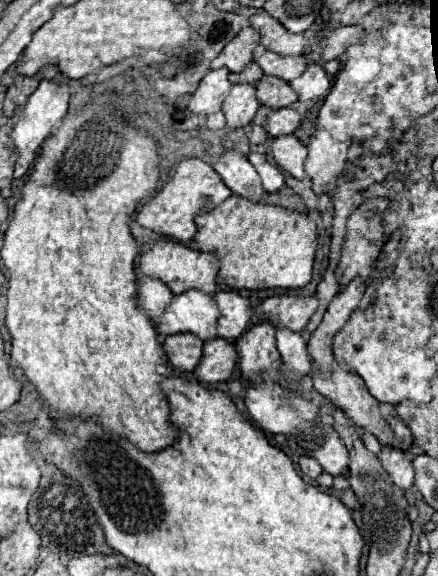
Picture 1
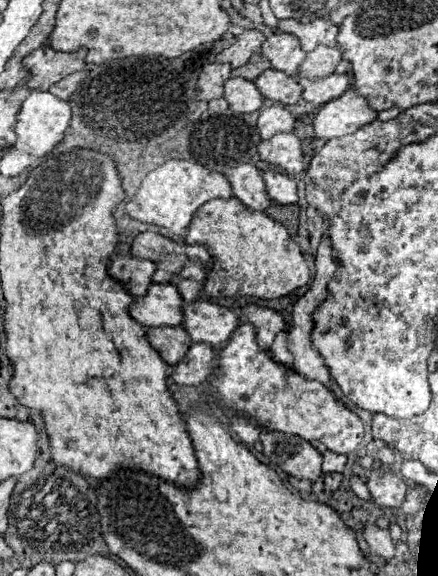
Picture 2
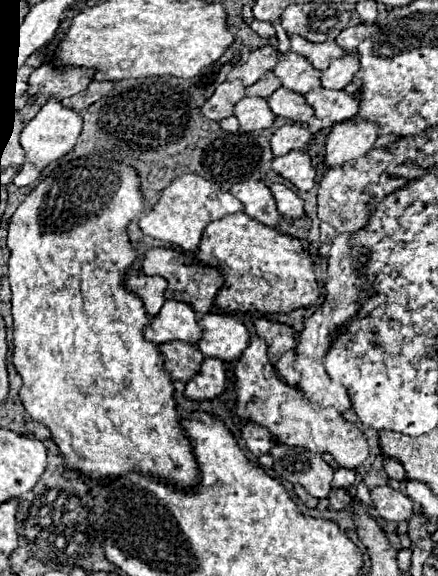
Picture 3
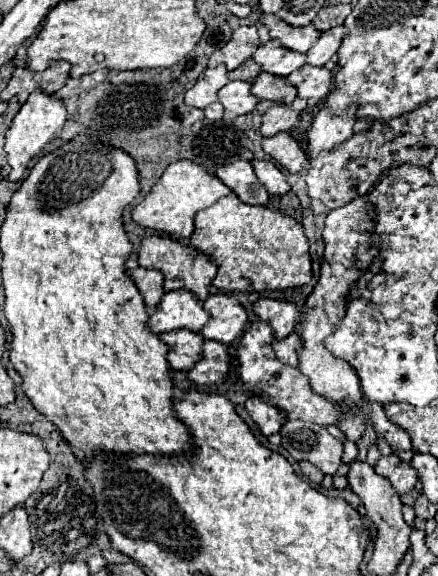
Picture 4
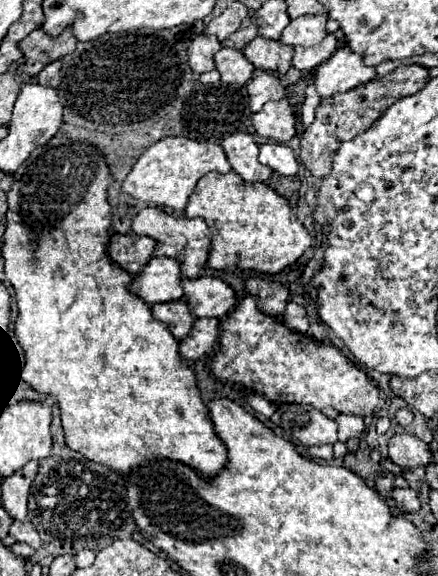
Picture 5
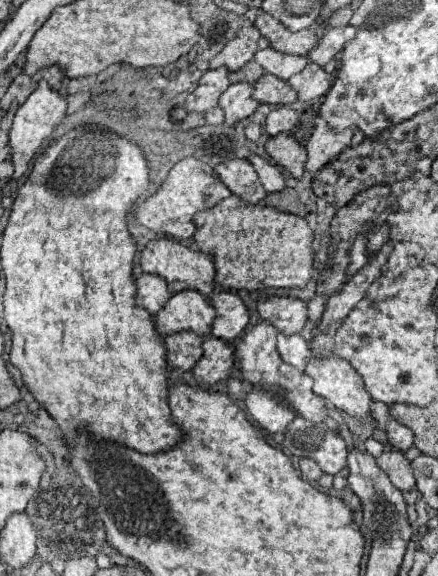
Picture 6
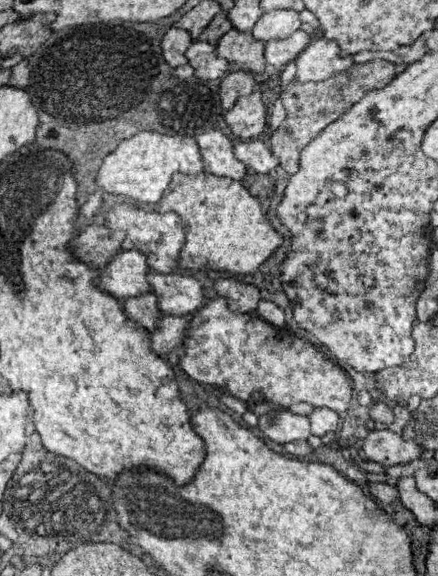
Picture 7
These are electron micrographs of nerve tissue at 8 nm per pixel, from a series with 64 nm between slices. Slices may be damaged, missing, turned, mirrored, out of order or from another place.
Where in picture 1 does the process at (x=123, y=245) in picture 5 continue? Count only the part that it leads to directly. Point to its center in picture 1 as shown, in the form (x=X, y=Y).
(x=155, y=297)

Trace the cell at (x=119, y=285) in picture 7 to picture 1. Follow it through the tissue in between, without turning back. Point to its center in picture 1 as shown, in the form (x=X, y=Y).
(x=194, y=312)

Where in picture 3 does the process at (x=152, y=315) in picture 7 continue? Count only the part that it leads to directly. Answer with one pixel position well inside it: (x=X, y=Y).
(x=183, y=361)

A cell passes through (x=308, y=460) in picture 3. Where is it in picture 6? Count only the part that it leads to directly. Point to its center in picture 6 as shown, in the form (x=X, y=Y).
(x=305, y=440)

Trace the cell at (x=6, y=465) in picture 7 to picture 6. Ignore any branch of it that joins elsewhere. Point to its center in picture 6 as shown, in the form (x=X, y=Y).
(x=16, y=543)

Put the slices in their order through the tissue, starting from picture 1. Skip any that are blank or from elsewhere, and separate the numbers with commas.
1, 6, 4, 3, 2, 5, 7

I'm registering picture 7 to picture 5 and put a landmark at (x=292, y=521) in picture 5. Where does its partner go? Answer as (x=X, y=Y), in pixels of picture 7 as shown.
(x=268, y=517)

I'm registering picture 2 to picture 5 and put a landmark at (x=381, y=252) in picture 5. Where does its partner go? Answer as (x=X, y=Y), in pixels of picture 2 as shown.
(x=375, y=291)

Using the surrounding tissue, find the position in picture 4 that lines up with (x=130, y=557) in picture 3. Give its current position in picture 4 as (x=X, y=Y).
(x=141, y=546)

